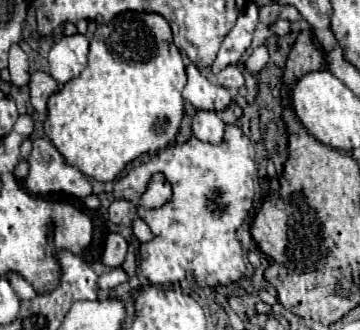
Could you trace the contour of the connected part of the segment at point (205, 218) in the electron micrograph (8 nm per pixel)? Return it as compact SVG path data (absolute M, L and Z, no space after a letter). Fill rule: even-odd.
M226 125L226 135L220 145L210 145L198 141L196 137L186 143L168 145L116 181L114 197L128 199L136 203L136 207L156 173L162 173L172 185L172 199L162 207L138 207L138 215L154 233L150 243L140 245L140 269L150 283L174 283L184 279L186 271L192 271L200 285L216 287L230 285L244 275L244 251L238 247L236 229L253 208L256 171L254 147L250 139L238 127ZM212 189L220 191L220 199L228 207L222 215L212 215L206 211L206 197Z

